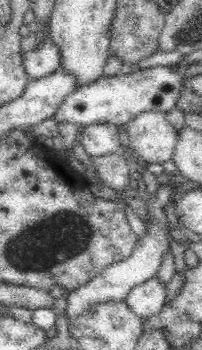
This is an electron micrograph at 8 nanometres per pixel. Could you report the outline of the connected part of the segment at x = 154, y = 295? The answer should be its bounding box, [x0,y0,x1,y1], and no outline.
[124,278,167,318]

